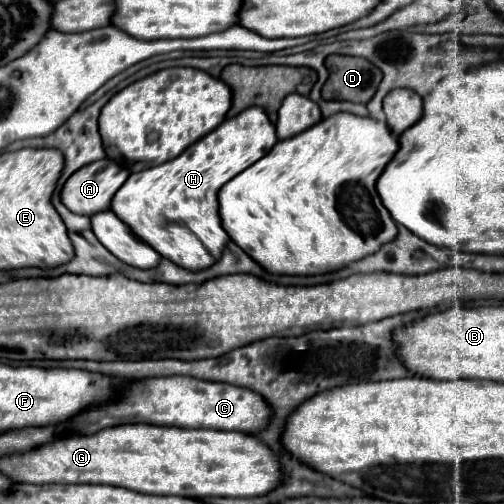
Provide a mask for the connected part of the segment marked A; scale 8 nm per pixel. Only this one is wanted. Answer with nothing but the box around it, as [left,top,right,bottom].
[61,158,129,216]

